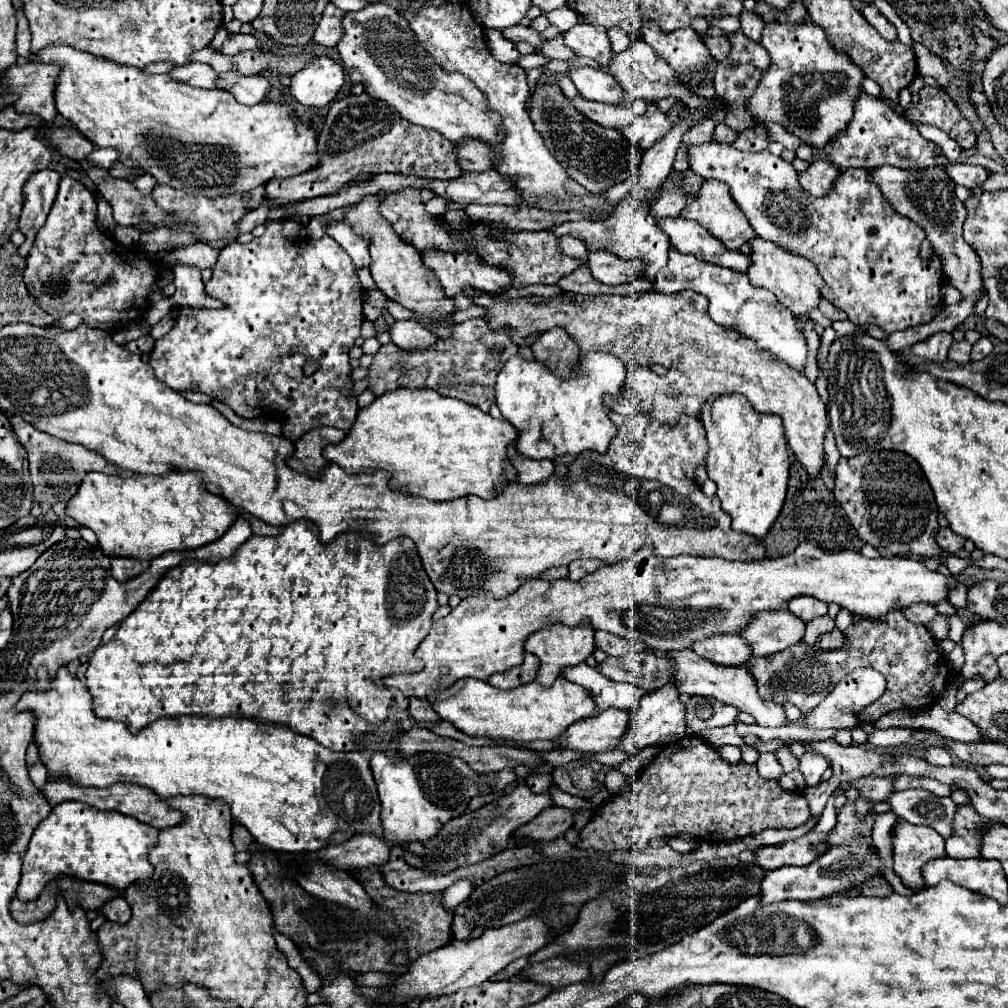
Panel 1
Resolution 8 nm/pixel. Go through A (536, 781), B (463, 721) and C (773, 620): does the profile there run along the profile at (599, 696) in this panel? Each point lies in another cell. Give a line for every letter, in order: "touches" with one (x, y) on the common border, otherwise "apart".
A: apart
B: touches (583, 688)
C: apart

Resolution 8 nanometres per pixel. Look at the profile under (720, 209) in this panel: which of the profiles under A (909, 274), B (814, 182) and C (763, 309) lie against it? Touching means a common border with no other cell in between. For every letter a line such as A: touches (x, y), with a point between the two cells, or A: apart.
A: touches (735, 202)
B: apart
C: apart

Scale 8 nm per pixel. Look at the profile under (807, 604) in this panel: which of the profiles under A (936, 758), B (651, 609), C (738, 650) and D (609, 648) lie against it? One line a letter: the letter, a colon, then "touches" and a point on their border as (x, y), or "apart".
A: apart
B: touches (809, 596)
C: apart
D: apart

